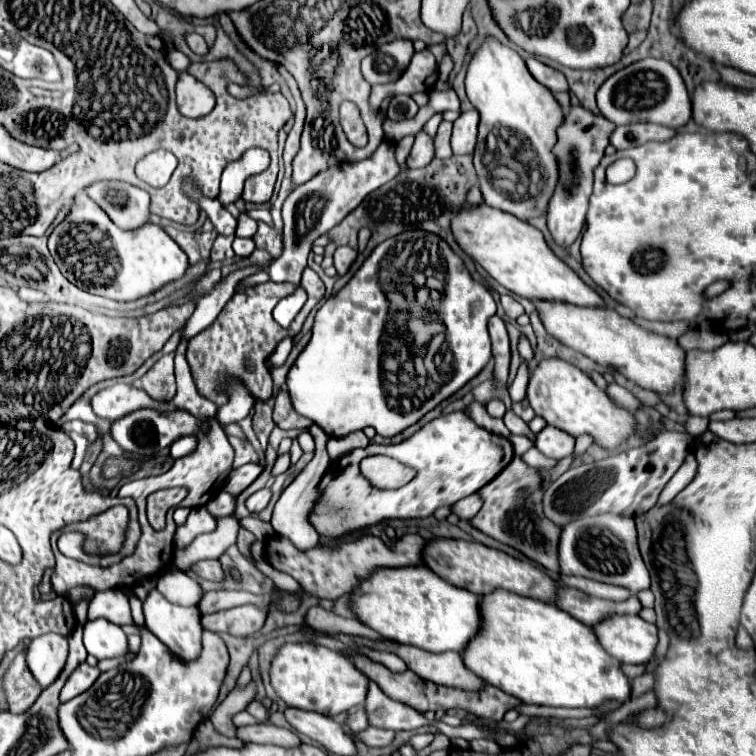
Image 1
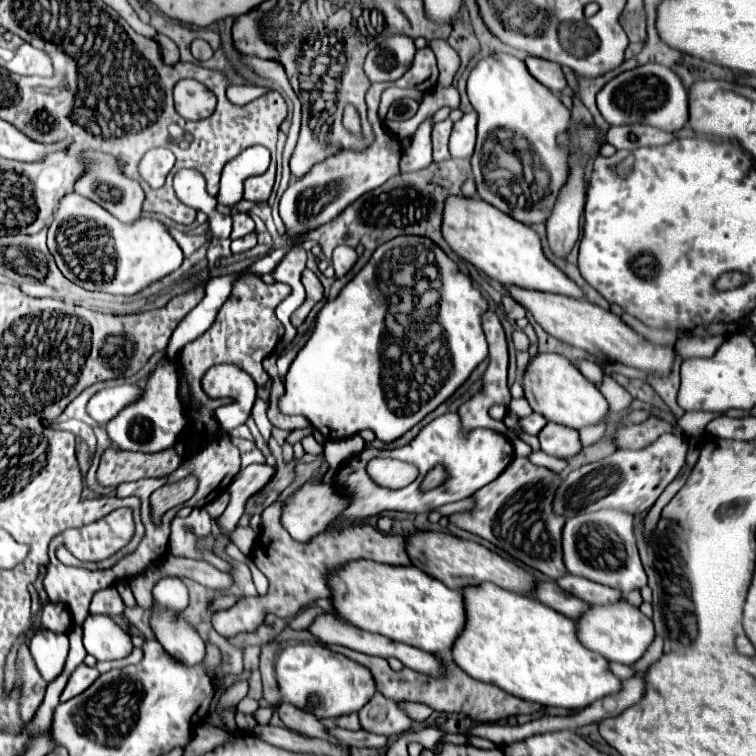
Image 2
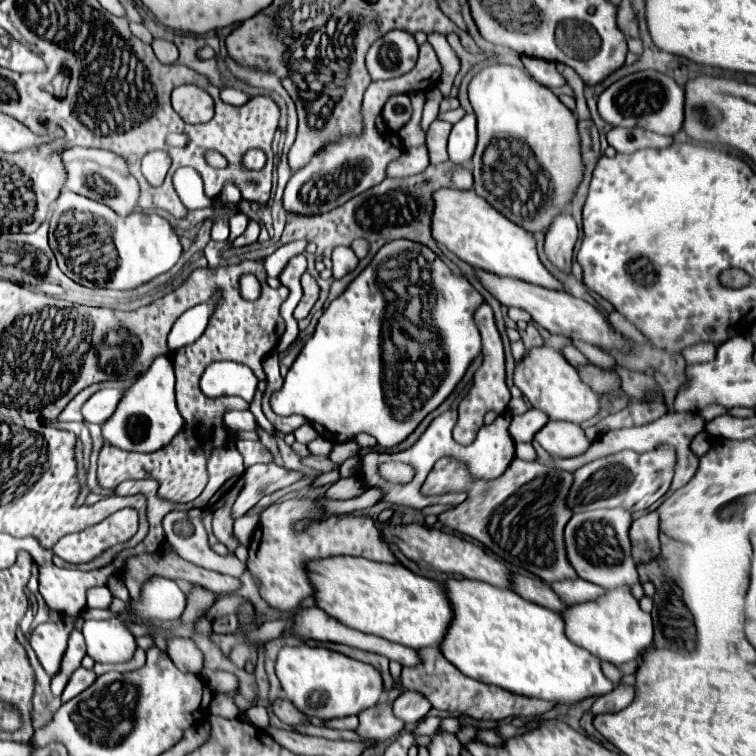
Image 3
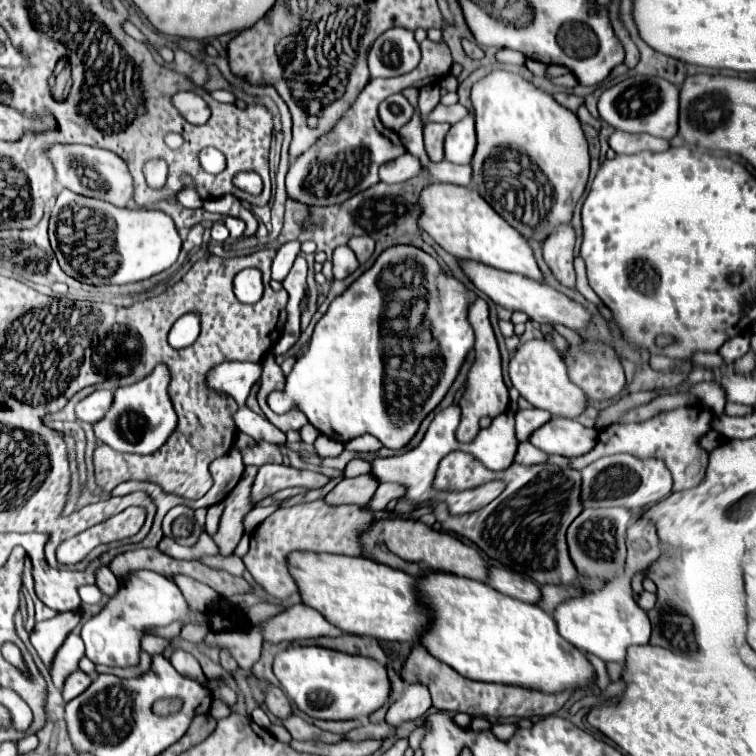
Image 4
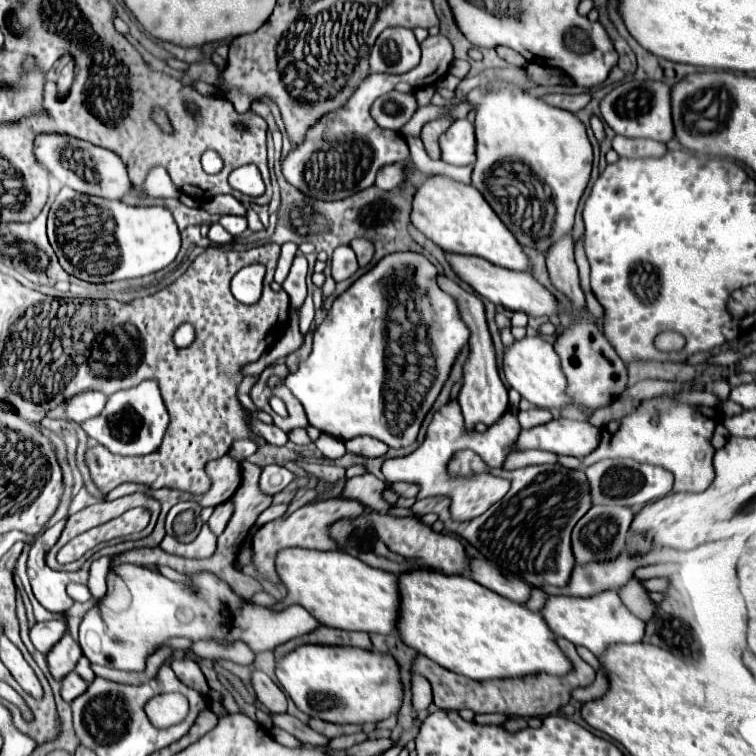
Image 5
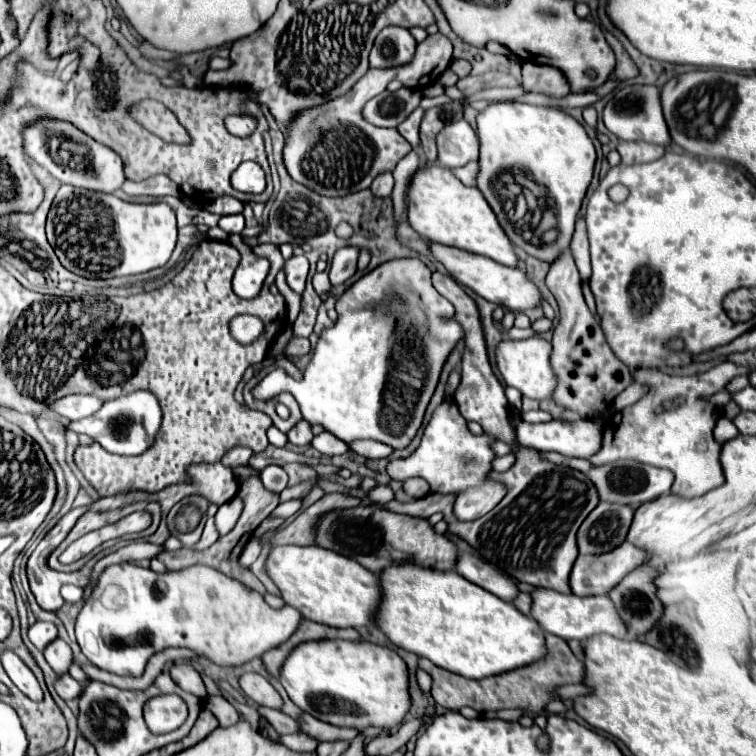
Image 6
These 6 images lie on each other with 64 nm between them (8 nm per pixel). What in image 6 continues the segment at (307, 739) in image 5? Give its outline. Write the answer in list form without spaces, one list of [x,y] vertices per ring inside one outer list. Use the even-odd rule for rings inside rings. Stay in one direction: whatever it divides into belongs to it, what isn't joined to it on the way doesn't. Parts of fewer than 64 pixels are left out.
[[[258,706],[256,710],[262,718],[266,718],[274,726],[274,730],[278,734],[296,734],[296,732],[300,732],[298,722],[294,718],[286,716],[282,710],[272,710],[272,708],[264,708],[264,706]]]

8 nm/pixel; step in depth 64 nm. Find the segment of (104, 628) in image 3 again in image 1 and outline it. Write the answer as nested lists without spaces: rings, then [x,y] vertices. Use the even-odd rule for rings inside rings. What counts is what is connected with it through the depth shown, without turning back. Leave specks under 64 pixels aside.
[[[106,618],[88,620],[84,626],[84,646],[88,654],[96,656],[98,660],[104,658],[118,658],[128,652],[126,634],[118,624],[108,622]]]

